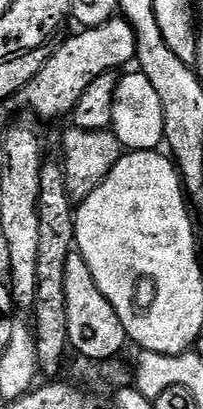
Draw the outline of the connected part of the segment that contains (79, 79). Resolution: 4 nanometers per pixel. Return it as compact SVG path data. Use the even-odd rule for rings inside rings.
M113 18L77 33L77 36L55 45L46 66L38 70L38 78L34 78L34 82L30 82L20 91L19 103L24 103L34 115L41 116L44 120L67 117L74 106L78 106L78 98L82 98L86 86L90 86L94 78L107 72L127 69L127 64L136 60L136 35L126 19Z

